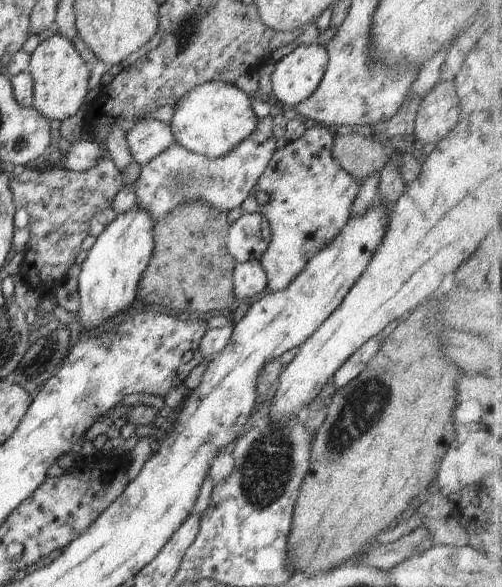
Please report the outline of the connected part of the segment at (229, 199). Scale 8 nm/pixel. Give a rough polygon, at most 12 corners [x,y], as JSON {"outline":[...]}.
{"outline":[[271,115],[217,159],[173,143],[135,182],[157,223],[185,201],[240,207],[277,150]]}

